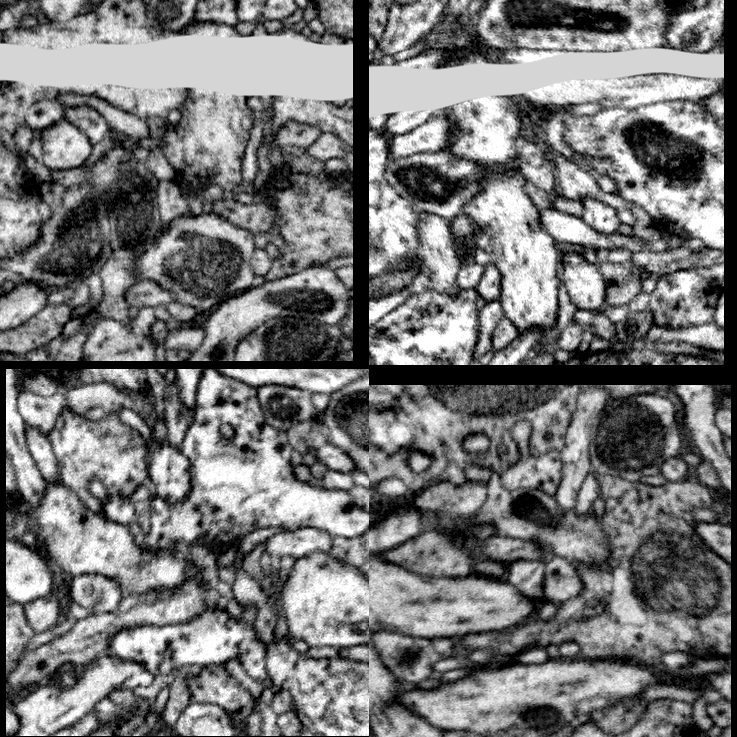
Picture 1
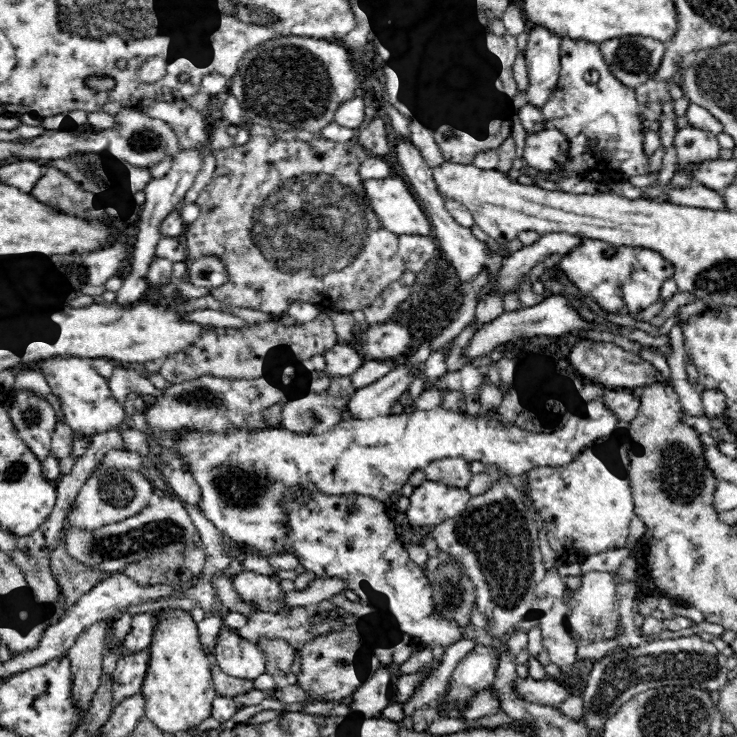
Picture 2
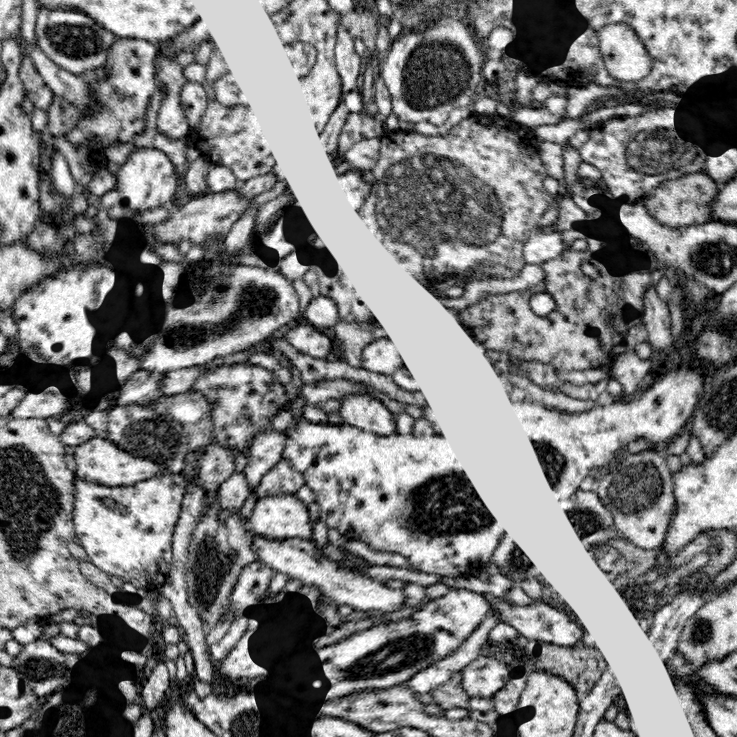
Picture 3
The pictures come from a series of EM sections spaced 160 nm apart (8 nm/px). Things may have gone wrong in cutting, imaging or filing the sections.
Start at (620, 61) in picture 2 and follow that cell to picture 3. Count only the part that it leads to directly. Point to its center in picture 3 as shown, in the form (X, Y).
(71, 39)

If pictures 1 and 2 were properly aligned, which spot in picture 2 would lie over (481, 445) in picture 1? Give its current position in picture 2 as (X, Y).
(106, 78)

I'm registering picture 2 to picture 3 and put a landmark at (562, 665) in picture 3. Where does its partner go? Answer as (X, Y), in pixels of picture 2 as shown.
(162, 659)

